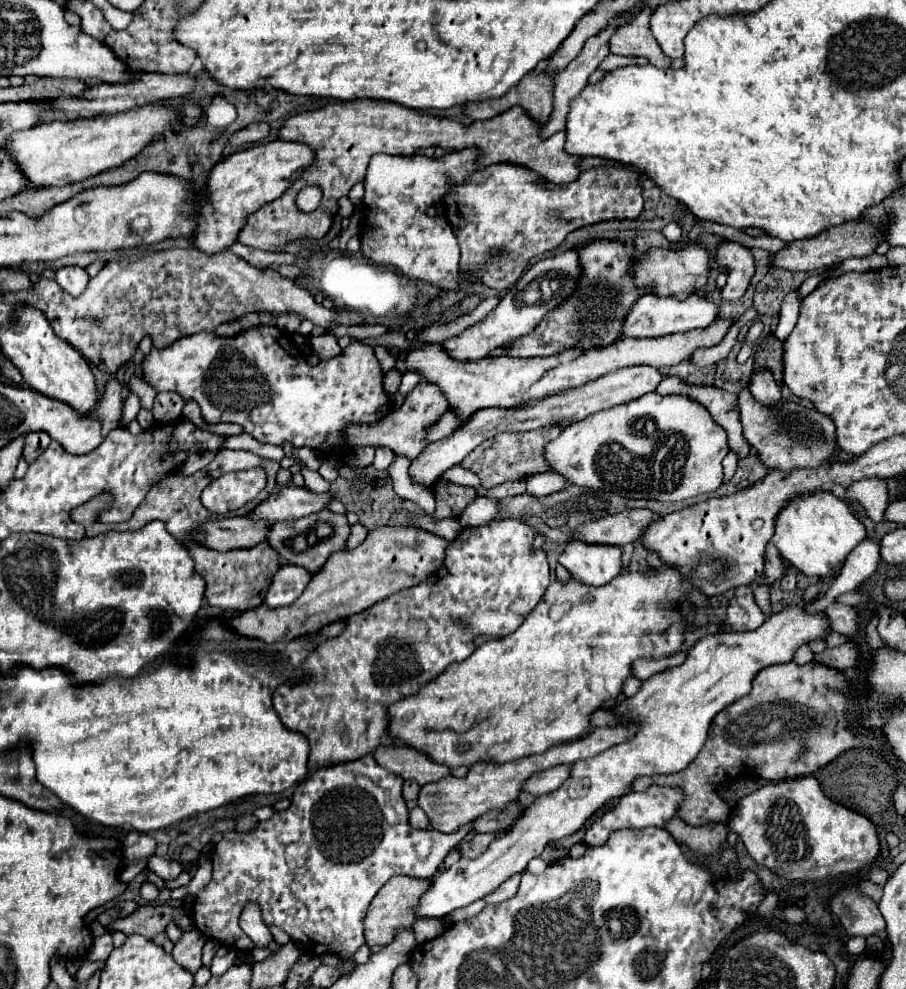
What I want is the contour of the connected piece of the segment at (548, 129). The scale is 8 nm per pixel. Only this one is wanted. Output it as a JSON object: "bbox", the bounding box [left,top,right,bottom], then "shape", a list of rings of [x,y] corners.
{"bbox":[540,26,616,140],"shape":[[[608,26],[604,32],[592,36],[582,52],[554,76],[554,108],[550,114],[550,120],[540,126],[540,134],[546,140],[546,136],[564,130],[566,128],[566,114],[568,114],[568,104],[574,100],[580,90],[588,84],[588,76],[598,68],[598,64],[610,54],[608,52],[608,38],[614,34],[616,28]]]}

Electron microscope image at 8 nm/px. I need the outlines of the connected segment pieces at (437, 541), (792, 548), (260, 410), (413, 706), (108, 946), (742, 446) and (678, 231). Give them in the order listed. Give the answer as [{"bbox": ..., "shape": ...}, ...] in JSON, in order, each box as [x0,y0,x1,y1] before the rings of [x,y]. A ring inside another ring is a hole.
[{"bbox":[220,526,448,644],"shape":[[[382,526],[372,530],[358,548],[340,550],[332,554],[326,566],[316,576],[312,576],[302,596],[290,606],[272,610],[262,604],[232,618],[220,616],[220,620],[232,632],[238,632],[246,638],[262,640],[266,644],[274,644],[280,640],[296,640],[298,636],[314,634],[332,622],[358,614],[394,592],[412,588],[414,584],[418,586],[444,564],[446,546],[448,542],[444,538],[420,528]]]},{"bbox":[774,492,866,576],"shape":[[[814,492],[792,500],[780,510],[774,532],[774,546],[778,552],[806,576],[834,576],[846,556],[866,538],[864,524],[850,512],[846,502],[838,500],[832,492]]]},{"bbox":[142,326,390,468],"shape":[[[254,326],[244,330],[244,334],[236,334],[232,338],[218,336],[214,332],[198,332],[194,336],[177,340],[170,348],[164,350],[152,348],[150,354],[146,354],[142,360],[142,378],[156,392],[168,390],[180,394],[184,402],[192,402],[192,400],[198,402],[202,410],[202,418],[208,424],[218,424],[218,422],[240,424],[244,432],[248,432],[252,438],[256,438],[262,444],[284,446],[284,442],[290,442],[294,448],[312,448],[316,452],[322,452],[324,456],[328,456],[334,450],[336,456],[342,454],[342,458],[350,456],[352,460],[358,460],[358,468],[366,468],[372,464],[376,448],[374,446],[352,448],[346,442],[348,426],[378,422],[390,412],[388,408],[390,402],[382,390],[384,372],[380,370],[380,364],[370,346],[364,346],[362,342],[354,340],[338,356],[320,360],[318,364],[310,364],[310,360],[306,360],[306,356],[292,342],[292,336],[276,326]],[[214,360],[216,360],[216,370],[210,368]],[[206,382],[214,382],[214,386],[206,388]]]},{"bbox":[388,568,692,768],"shape":[[[666,568],[664,572],[650,572],[650,574],[640,574],[640,572],[626,572],[622,570],[610,584],[594,588],[594,586],[586,586],[580,584],[578,580],[570,578],[570,582],[560,582],[558,578],[554,578],[550,582],[550,586],[546,588],[542,600],[538,602],[538,606],[524,618],[522,626],[504,636],[504,638],[496,638],[496,640],[488,640],[484,644],[480,644],[466,660],[458,662],[458,664],[450,664],[450,668],[446,672],[442,672],[442,676],[436,676],[434,680],[430,680],[430,684],[426,684],[426,688],[422,688],[422,692],[418,692],[418,696],[408,696],[406,700],[400,700],[398,704],[388,706],[388,716],[390,716],[390,724],[388,724],[388,736],[392,738],[392,742],[396,746],[408,746],[414,748],[420,754],[426,754],[432,762],[444,764],[448,768],[456,768],[456,766],[472,766],[478,762],[498,762],[504,764],[508,760],[518,760],[518,758],[526,758],[532,754],[542,754],[546,752],[550,746],[554,744],[562,744],[562,742],[570,742],[580,738],[588,728],[588,720],[592,716],[594,710],[600,708],[600,704],[606,698],[616,698],[622,694],[622,682],[632,676],[632,662],[638,658],[662,658],[664,654],[670,654],[674,650],[678,650],[682,646],[682,638],[684,638],[684,616],[678,612],[678,600],[684,598],[684,594],[692,590],[692,584],[686,582],[680,572],[676,572],[674,568]]]},{"bbox":[86,933,114,962],"shape":[[[105,933],[100,938],[94,938],[92,946],[86,952],[86,960],[90,960],[90,962],[98,962],[100,960],[100,962],[104,962],[110,956],[112,948],[114,946],[112,946],[112,936],[110,936],[110,933]]]},{"bbox":[664,378,750,460],"shape":[[[678,378],[664,380],[664,394],[686,394],[686,396],[694,398],[696,402],[700,402],[712,414],[712,418],[726,430],[728,446],[734,454],[738,454],[738,460],[744,460],[750,454],[750,444],[742,436],[736,394],[728,394],[714,386],[684,384]]]},{"bbox":[662,221,682,244],"shape":[[[672,221],[670,224],[667,224],[664,230],[662,230],[662,233],[673,244],[682,240],[682,229],[677,221]]]}]

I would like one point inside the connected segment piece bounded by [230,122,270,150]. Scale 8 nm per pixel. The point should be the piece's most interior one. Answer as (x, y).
(254, 132)

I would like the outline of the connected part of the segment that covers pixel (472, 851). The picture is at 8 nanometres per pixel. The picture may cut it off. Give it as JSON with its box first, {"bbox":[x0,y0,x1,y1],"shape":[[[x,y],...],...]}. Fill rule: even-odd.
{"bbox":[458,834,498,858],"shape":[[[476,834],[472,840],[462,842],[462,844],[458,846],[458,850],[460,850],[460,854],[462,854],[464,858],[478,858],[478,856],[486,850],[486,846],[488,846],[496,836],[498,836],[498,834]]]}

